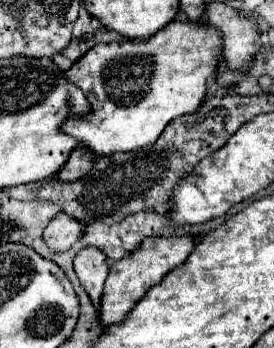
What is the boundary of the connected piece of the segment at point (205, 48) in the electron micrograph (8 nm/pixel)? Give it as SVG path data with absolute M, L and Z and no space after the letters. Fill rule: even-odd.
M171 21L155 35L147 39L129 39L121 43L97 43L91 53L85 53L65 75L77 87L83 89L93 111L83 117L69 117L63 125L65 133L77 137L93 153L97 155L111 155L117 151L133 151L139 147L153 145L169 121L175 117L195 113L205 99L207 93L207 79L215 77L219 63L223 61L223 35L217 27L193 21Z

